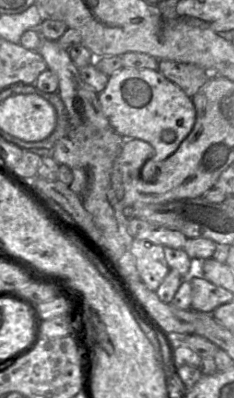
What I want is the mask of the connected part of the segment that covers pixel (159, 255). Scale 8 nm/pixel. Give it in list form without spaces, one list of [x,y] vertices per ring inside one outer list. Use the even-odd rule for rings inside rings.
[[[134,239],[131,252],[135,257],[141,281],[148,289],[156,292],[170,271],[164,247],[146,240]]]

